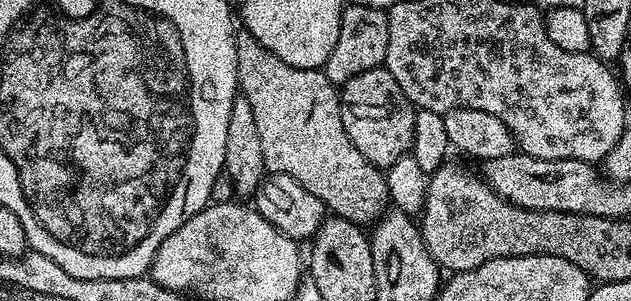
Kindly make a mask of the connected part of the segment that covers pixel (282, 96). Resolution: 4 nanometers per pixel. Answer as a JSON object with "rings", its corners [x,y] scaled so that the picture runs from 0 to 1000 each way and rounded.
{"rings":[[[390,100],[374,103],[372,163],[377,302],[401,352],[423,571],[458,578],[477,605],[490,645],[509,658],[520,708],[571,751],[593,748],[616,691],[613,588],[553,472],[540,405],[537,306],[517,236],[445,206]]]}

